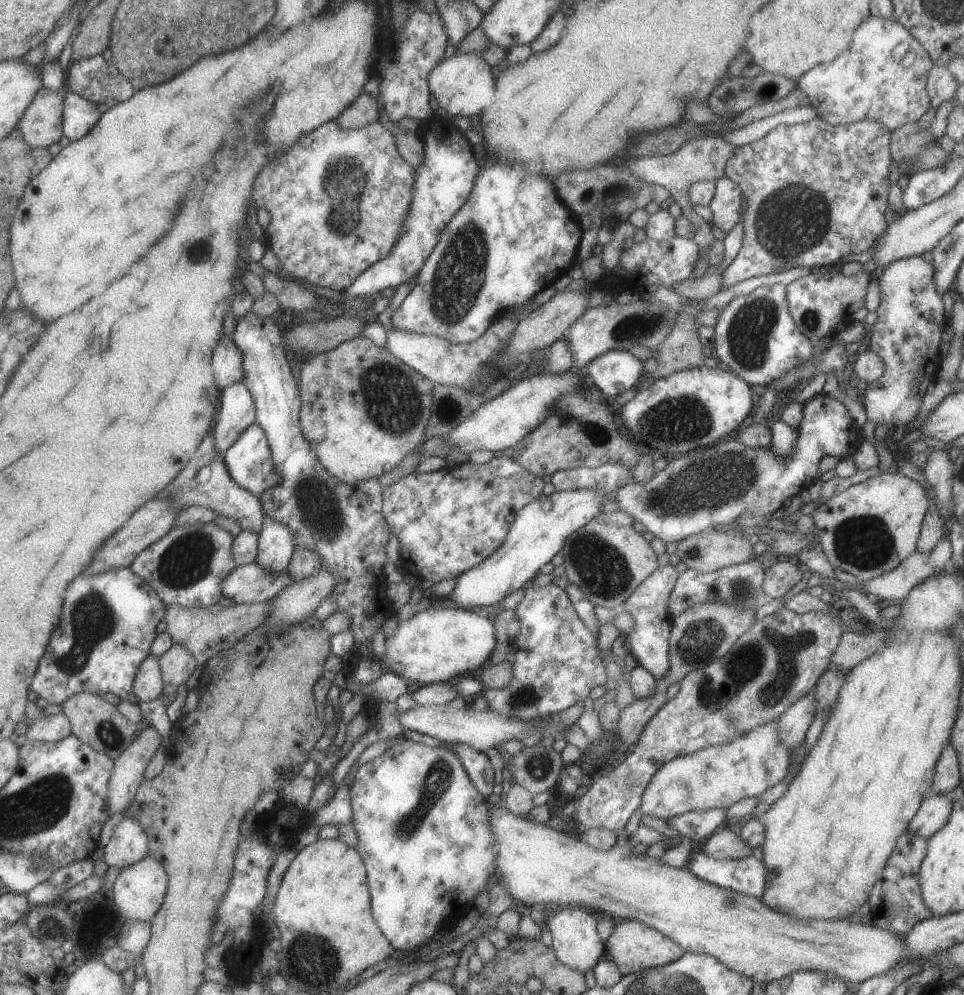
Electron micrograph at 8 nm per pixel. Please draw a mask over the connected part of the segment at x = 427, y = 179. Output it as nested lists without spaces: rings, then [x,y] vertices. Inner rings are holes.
[[[438,114],[421,123],[418,135],[423,143],[423,162],[414,168],[411,185],[411,200],[398,237],[391,250],[376,263],[371,264],[341,293],[347,296],[365,298],[383,290],[396,288],[418,275],[433,247],[437,244],[440,232],[449,219],[465,204],[477,176],[477,162],[471,156],[469,144],[463,132],[453,125],[447,116]]]

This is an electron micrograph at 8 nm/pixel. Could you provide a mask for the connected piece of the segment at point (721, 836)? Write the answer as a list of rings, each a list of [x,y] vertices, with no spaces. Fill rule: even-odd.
[[[730,823],[718,828],[711,834],[705,844],[703,851],[713,860],[718,859],[739,859],[751,856],[751,846],[743,842],[740,835],[731,831]]]

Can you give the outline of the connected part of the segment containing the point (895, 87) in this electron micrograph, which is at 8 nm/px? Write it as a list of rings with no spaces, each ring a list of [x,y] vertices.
[[[869,16],[863,24],[854,30],[852,41],[833,62],[819,64],[810,68],[798,78],[797,86],[810,100],[816,116],[821,117],[831,126],[849,124],[855,121],[876,121],[883,124],[890,132],[911,124],[921,118],[930,108],[930,100],[926,92],[926,81],[932,63],[925,48],[911,37],[901,24],[893,18],[877,18]]]

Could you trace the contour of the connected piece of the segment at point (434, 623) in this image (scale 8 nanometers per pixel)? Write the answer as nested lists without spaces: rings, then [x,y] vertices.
[[[444,605],[397,622],[390,638],[384,640],[385,656],[379,660],[386,670],[395,672],[408,682],[431,685],[451,681],[465,673],[477,674],[496,645],[495,628],[487,618]]]

